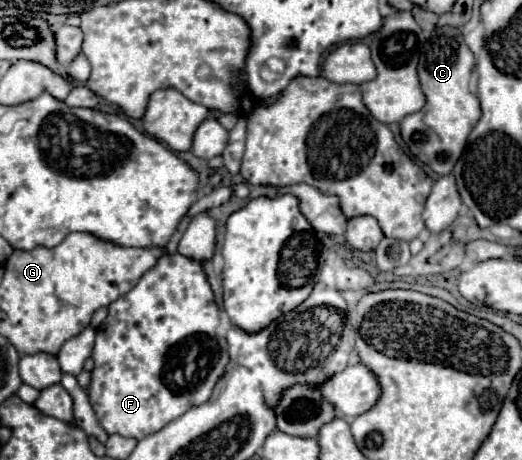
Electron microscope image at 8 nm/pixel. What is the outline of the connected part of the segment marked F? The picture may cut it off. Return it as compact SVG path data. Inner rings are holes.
M181 253L163 255L125 297L109 305L107 321L97 331L91 351L95 367L87 395L101 427L109 435L143 439L181 417L187 409L205 403L229 359L227 341L217 333L217 327L219 307L201 263Z

